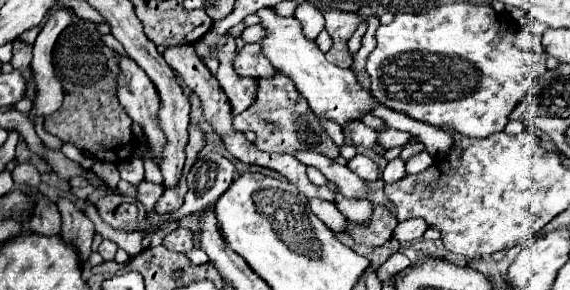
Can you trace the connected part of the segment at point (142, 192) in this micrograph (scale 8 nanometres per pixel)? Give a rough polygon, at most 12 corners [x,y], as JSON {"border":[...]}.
{"border":[[150,182],[136,186],[137,199],[154,208],[164,193],[164,186]]}

